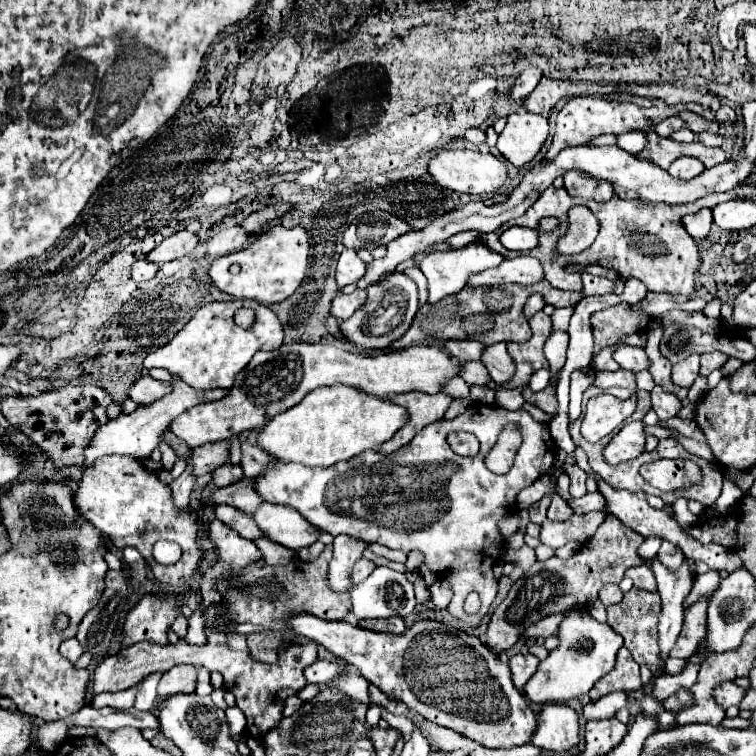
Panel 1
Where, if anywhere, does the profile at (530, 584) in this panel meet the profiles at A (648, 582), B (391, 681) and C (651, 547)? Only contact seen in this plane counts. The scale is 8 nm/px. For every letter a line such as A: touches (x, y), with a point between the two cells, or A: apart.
A: touches (635, 566)
B: touches (489, 646)
C: touches (638, 553)

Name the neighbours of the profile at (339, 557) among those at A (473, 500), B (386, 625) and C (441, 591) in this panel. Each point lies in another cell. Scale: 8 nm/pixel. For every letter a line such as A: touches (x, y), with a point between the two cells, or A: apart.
A: touches (352, 536)
B: apart
C: apart

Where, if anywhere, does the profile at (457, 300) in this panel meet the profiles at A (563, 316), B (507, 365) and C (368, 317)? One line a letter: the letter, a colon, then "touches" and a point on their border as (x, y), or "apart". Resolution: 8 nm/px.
A: touches (564, 307)
B: touches (496, 343)
C: touches (407, 330)

